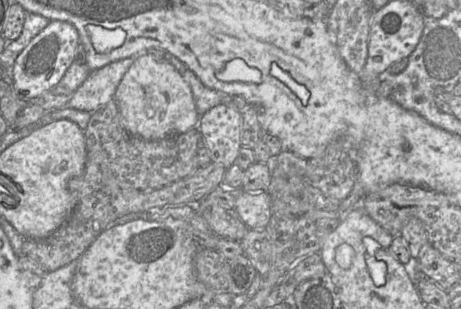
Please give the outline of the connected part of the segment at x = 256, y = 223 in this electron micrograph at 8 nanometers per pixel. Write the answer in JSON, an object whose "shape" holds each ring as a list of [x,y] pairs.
{"shape":[[[242,191],[234,209],[250,229],[265,229],[272,217],[271,198],[267,192]]]}

